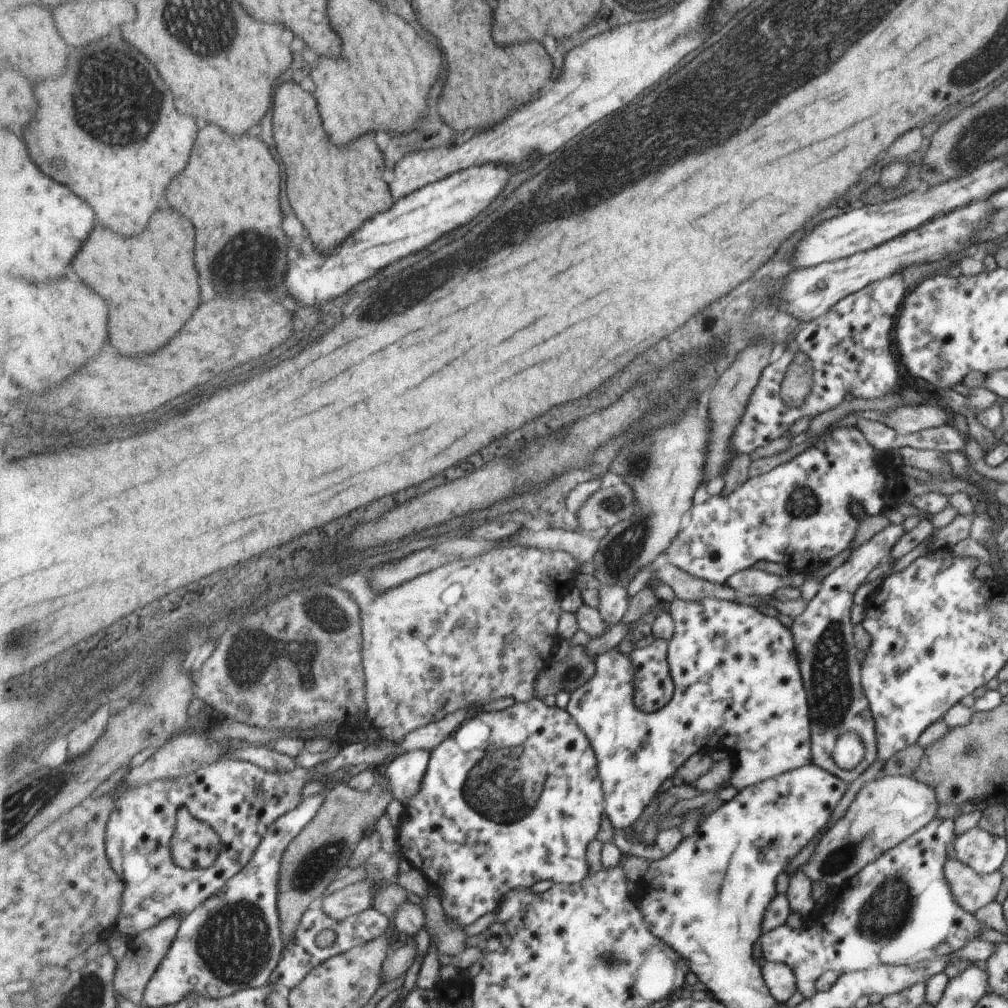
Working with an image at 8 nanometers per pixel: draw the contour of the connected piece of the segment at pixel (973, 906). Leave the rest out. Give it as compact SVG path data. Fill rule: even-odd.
M956 859L945 864L944 874L952 887L956 902L971 915L995 901L1004 877L999 869L992 874L977 874L971 867Z

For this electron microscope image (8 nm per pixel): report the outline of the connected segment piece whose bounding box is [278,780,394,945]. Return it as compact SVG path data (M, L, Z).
M385 780L378 781L365 793L344 783L327 792L317 817L299 834L285 852L280 873L280 928L284 945L294 940L303 916L315 908L323 892L347 867L357 844L375 829L377 820L387 812L394 795Z

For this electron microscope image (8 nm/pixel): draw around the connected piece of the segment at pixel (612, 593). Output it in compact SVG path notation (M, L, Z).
M603 586L599 591L598 609L607 630L619 625L629 608L631 596L627 594L627 589L625 586Z

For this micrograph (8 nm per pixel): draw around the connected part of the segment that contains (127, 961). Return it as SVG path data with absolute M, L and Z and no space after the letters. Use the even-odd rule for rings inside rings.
M174 915L168 920L161 922L153 929L148 929L141 935L137 936L128 944L128 951L125 956L118 962L114 988L116 990L126 991L127 997L132 1002L142 1004L144 1001L145 990L149 982L155 977L157 970L167 957L176 935L182 926L182 915Z

